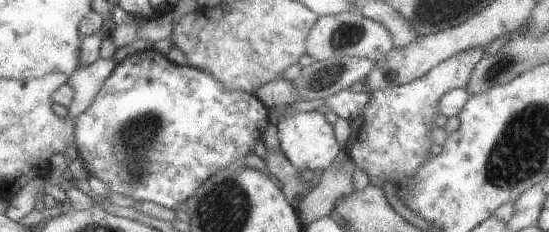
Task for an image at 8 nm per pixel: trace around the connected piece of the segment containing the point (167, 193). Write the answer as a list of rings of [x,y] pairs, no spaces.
[[[146,48],[146,50],[140,50],[140,52],[134,52],[134,54],[126,56],[126,58],[114,65],[112,72],[104,79],[102,86],[96,91],[90,104],[76,119],[74,142],[76,142],[77,156],[82,160],[85,170],[88,170],[88,175],[90,178],[100,180],[108,188],[108,193],[116,192],[116,194],[122,194],[122,196],[132,198],[134,201],[148,201],[162,207],[174,209],[178,204],[183,203],[191,195],[194,195],[196,188],[208,176],[211,176],[220,168],[240,162],[246,153],[250,151],[255,138],[260,138],[261,129],[266,122],[268,122],[267,111],[256,96],[252,97],[239,91],[226,91],[218,82],[210,79],[210,76],[200,73],[200,70],[195,70],[188,66],[178,66],[178,64],[170,62],[165,56],[156,53],[156,50]]]

